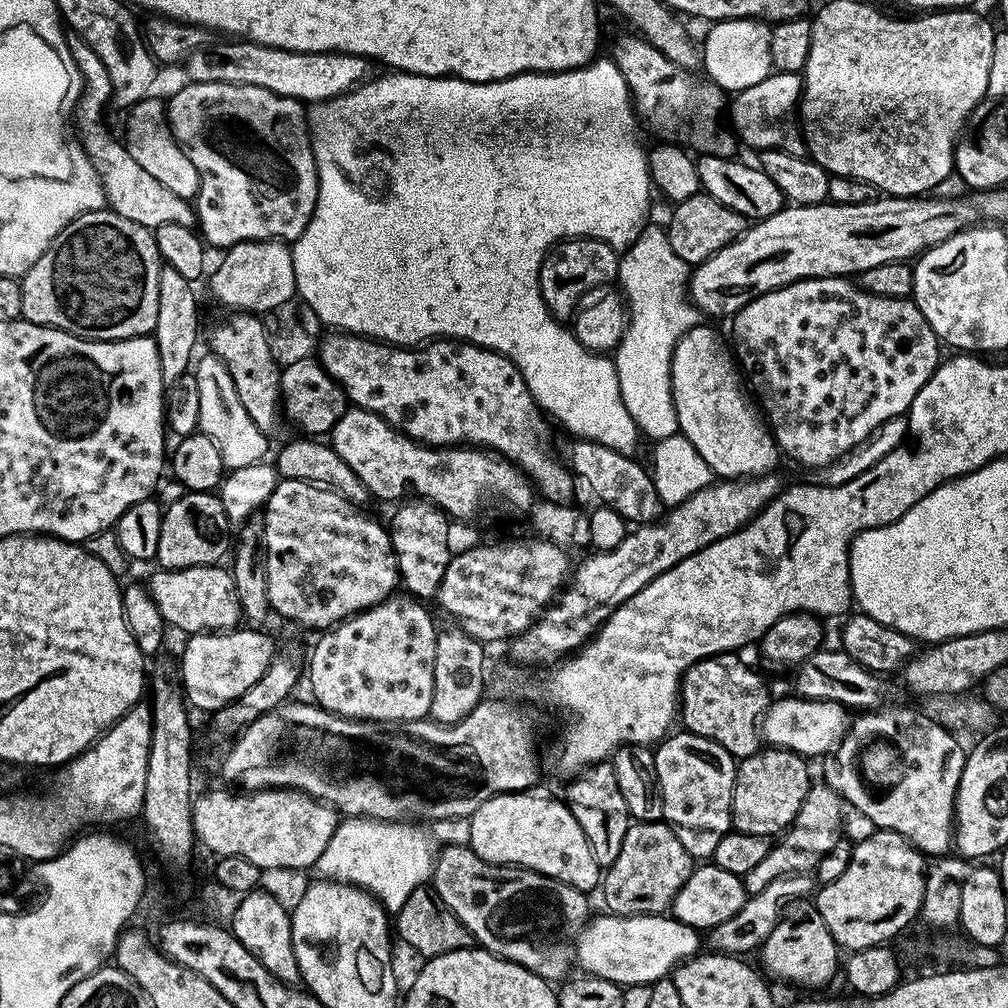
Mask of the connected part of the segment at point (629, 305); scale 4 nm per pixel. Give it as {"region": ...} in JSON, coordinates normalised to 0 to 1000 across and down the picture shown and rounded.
{"region":[[[650,220],[640,222],[634,236],[618,247],[613,282],[619,285],[617,294],[621,299],[621,324],[609,346],[613,383],[617,387],[617,399],[621,407],[625,407],[625,415],[629,415],[634,432],[644,433],[645,438],[652,438],[675,429],[671,401],[667,398],[667,352],[677,334],[695,320],[696,311],[685,297],[685,263],[665,248],[662,229]]]}

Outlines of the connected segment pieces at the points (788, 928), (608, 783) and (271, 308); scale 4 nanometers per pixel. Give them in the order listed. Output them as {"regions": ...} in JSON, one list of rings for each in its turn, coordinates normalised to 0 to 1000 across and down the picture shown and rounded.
{"regions":[[[[790,895],[781,902],[780,908],[758,933],[752,947],[758,955],[757,963],[763,969],[783,972],[794,980],[813,980],[824,974],[828,964],[830,967],[829,944],[831,938],[823,923],[819,923],[819,915],[815,915],[815,907],[812,907],[809,896]]],[[[606,757],[585,758],[568,774],[571,775],[564,780],[563,790],[562,789],[563,803],[565,808],[569,808],[569,815],[577,819],[577,827],[581,827],[581,835],[585,835],[589,851],[596,862],[601,863],[609,855],[609,851],[613,851],[617,843],[617,831],[621,831],[625,816],[621,792],[617,792],[617,783],[613,780],[613,772]]],[[[249,238],[236,240],[231,246],[221,251],[218,263],[210,270],[210,294],[222,308],[261,312],[274,310],[289,294],[295,293],[294,277],[292,276],[292,260],[289,245],[280,238]]]]}

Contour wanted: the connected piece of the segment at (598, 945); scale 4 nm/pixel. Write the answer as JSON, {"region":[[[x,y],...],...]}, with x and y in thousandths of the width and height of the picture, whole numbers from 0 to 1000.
{"region":[[[598,907],[599,909],[588,908],[583,916],[579,918],[574,929],[571,931],[571,950],[570,955],[576,960],[576,965],[593,970],[601,970],[605,974],[616,978],[627,976],[647,977],[651,972],[659,969],[666,969],[667,962],[673,957],[684,952],[686,948],[691,947],[695,943],[694,929],[691,922],[681,919],[669,911],[662,908],[654,909],[609,909]]]}

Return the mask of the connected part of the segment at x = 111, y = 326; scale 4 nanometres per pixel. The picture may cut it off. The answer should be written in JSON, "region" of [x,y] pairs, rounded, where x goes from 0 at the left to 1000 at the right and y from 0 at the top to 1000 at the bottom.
{"region":[[[110,208],[81,210],[59,230],[54,236],[54,240],[50,240],[50,244],[42,252],[42,256],[38,256],[38,260],[34,260],[34,264],[30,264],[30,268],[24,271],[20,278],[20,287],[22,288],[20,313],[23,316],[35,321],[80,333],[82,337],[128,337],[134,333],[151,333],[157,319],[157,272],[160,265],[159,249],[155,243],[152,227],[137,224],[137,220],[129,220],[129,216],[121,216],[116,210]]]}

